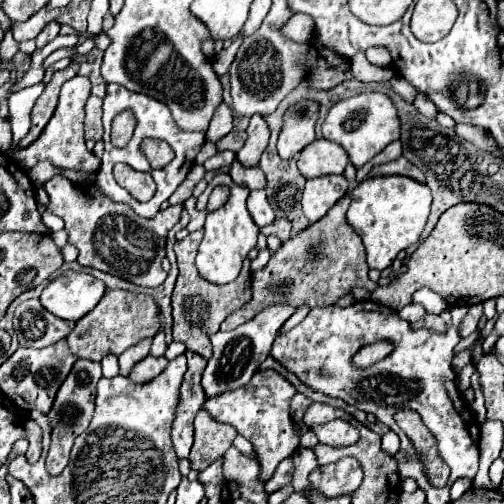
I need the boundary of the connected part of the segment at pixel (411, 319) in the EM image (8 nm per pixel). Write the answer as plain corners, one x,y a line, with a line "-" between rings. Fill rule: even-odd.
410,303
410,305
406,305
404,309
400,309
398,315
400,315
402,319
406,319
408,323
416,323
416,321
422,321
422,319
426,317
426,309
424,309
422,305

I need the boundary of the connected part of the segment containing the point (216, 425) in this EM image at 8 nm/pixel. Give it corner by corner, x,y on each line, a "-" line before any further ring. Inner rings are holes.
200,409
194,421
194,445
190,451
192,469
204,471
210,463
220,459
228,447
232,447
234,437
238,431
222,421
216,421
212,415
208,415
206,409

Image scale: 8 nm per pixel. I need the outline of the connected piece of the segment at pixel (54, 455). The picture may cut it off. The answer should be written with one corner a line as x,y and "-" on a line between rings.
78,359
70,371
70,375
66,377
66,381
62,383
62,387
58,389
56,401
52,405
52,411
48,413
50,421
52,421
52,445
46,457
46,469
50,475
60,475
64,471
64,467
68,465
70,459
70,449
74,439
84,433
90,425
90,419
94,415
94,397
96,397
96,383
100,379
100,363
98,361
90,361
90,359

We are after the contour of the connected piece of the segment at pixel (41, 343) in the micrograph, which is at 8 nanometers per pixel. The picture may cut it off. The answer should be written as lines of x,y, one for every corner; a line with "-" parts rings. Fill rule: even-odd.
28,299
14,311
14,329
20,347
48,347
68,337
74,329
72,321
58,319
42,307
38,299

